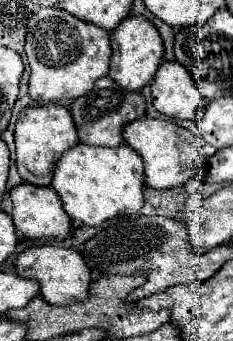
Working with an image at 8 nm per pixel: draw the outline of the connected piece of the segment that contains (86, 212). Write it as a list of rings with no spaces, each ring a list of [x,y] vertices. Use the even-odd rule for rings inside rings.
[[[76,144],[58,160],[50,186],[58,192],[62,206],[72,220],[80,220],[86,226],[100,226],[104,220],[136,214],[142,208],[142,158],[126,144],[118,148]]]

